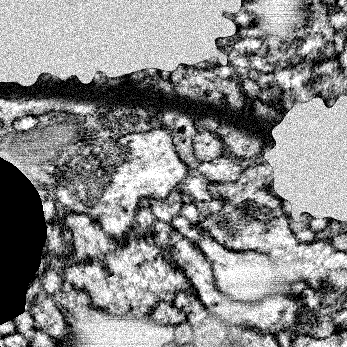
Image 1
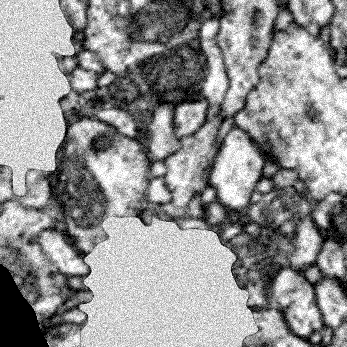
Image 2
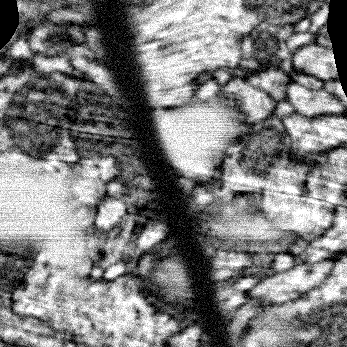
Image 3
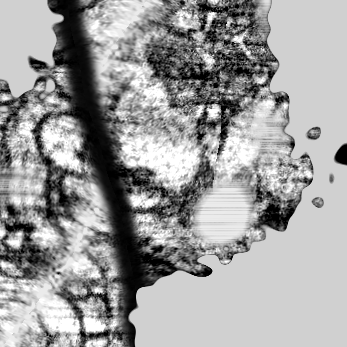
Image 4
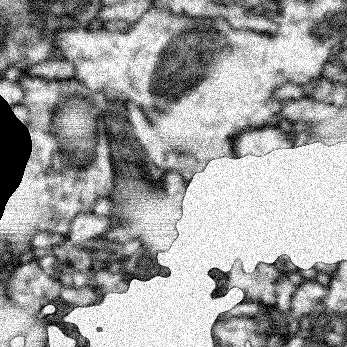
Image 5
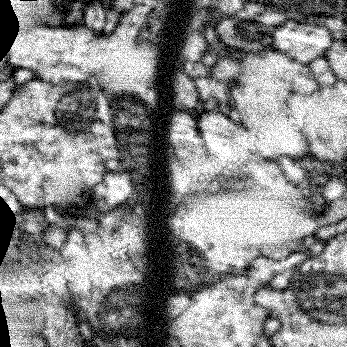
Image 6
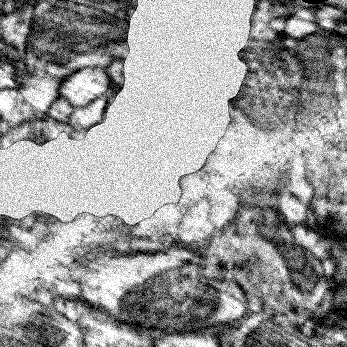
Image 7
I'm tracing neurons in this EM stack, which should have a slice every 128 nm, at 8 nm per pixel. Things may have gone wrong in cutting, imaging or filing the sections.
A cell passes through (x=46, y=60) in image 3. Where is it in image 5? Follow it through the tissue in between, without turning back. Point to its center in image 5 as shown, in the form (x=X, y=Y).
(x=57, y=70)

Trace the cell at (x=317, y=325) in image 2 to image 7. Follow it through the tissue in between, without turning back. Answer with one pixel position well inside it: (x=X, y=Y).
(x=16, y=106)

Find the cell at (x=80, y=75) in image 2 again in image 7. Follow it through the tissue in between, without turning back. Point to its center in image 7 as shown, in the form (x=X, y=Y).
(x=293, y=211)

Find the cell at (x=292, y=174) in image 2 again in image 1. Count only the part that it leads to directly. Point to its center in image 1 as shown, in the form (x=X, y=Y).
(x=145, y=217)

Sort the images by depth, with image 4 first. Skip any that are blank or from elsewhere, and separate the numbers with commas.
4, 1, 7, 6, 5, 3, 2

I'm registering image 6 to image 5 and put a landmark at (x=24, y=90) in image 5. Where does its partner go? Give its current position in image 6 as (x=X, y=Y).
(x=23, y=98)

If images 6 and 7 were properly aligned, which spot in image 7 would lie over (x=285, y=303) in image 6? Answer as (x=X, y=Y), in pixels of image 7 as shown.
(x=59, y=343)

